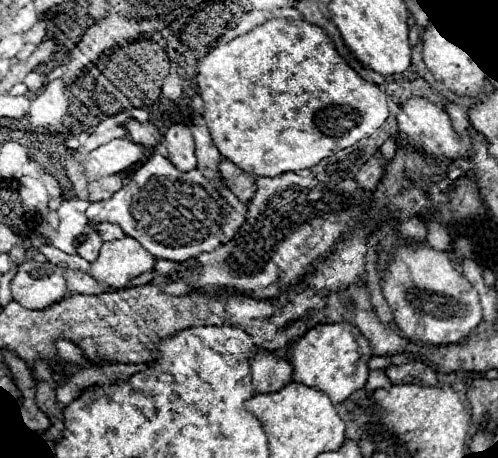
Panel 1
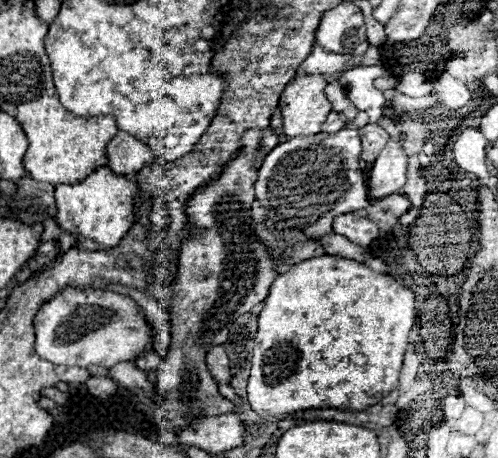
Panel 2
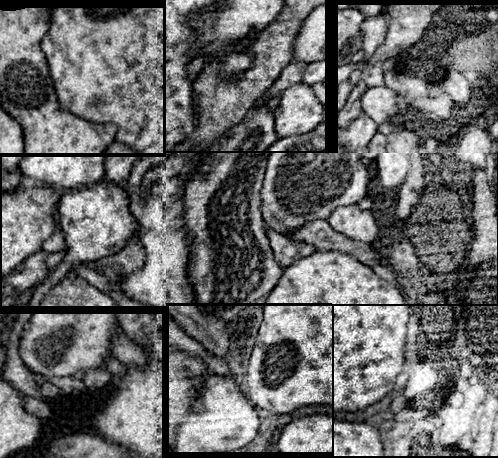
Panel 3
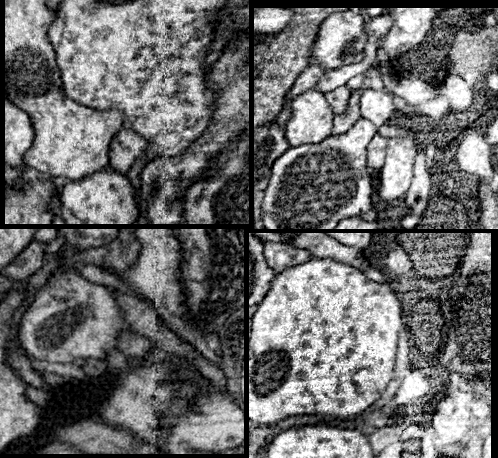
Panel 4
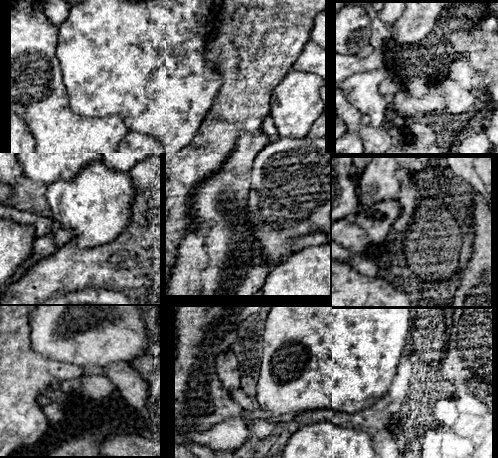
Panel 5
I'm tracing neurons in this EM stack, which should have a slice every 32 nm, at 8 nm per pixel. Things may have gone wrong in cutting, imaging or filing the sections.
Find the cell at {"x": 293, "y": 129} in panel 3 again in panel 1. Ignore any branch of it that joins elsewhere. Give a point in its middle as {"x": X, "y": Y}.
{"x": 121, "y": 260}

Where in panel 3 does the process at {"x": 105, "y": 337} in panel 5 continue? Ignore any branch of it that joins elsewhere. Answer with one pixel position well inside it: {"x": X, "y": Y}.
{"x": 71, "y": 330}

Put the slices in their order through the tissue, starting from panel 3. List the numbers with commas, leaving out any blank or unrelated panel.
3, 4, 1, 2, 5

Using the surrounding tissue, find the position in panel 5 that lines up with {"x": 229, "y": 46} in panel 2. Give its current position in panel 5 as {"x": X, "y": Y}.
{"x": 221, "y": 46}

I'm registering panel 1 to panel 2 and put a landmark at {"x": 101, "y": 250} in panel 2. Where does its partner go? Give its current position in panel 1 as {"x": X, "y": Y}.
{"x": 358, "y": 331}

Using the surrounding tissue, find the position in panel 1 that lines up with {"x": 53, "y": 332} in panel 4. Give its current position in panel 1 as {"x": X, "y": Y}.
{"x": 452, "y": 309}

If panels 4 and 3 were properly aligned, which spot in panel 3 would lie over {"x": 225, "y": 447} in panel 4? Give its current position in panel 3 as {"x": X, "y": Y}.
{"x": 233, "y": 445}

